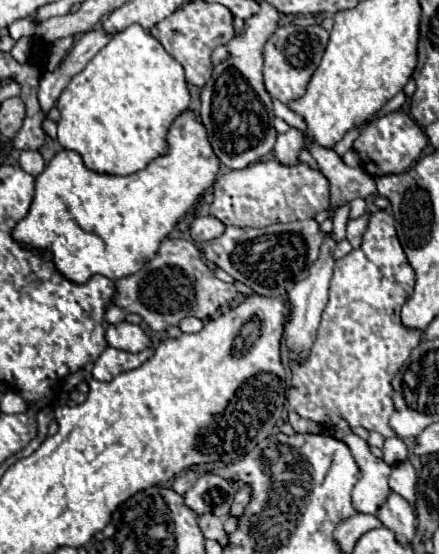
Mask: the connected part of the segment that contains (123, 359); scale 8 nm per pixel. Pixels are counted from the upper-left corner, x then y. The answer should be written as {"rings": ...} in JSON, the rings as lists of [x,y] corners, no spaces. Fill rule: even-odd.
{"rings":[[[107,347],[101,353],[101,357],[95,361],[93,377],[97,381],[109,381],[109,379],[117,377],[121,371],[129,371],[133,367],[139,367],[151,355],[153,355],[151,347],[143,349],[141,353],[127,353],[127,351],[119,351],[115,347]]]}

